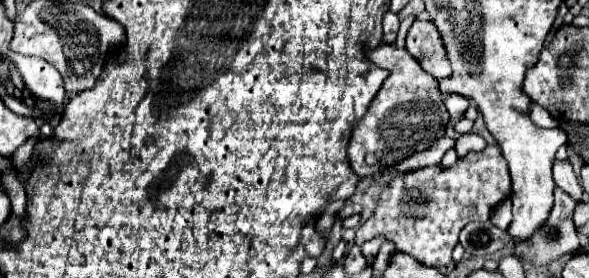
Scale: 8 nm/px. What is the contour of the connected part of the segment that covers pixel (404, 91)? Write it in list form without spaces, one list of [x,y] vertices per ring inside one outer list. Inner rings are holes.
[[[381,42],[377,48],[369,50],[367,56],[369,60],[373,60],[373,64],[387,68],[389,76],[385,78],[381,90],[371,102],[369,112],[355,124],[353,138],[347,150],[349,166],[359,178],[375,174],[379,168],[391,166],[415,152],[427,150],[437,138],[445,134],[449,122],[449,112],[443,104],[437,80],[429,76],[407,50],[399,50],[393,44]],[[369,152],[381,152],[381,164],[369,166],[365,162],[365,154]]]

